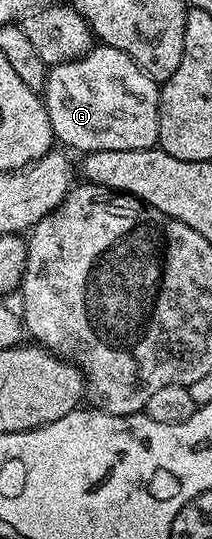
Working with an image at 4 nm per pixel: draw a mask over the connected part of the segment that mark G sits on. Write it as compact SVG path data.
M94 46L89 49L88 54L81 56L78 60L54 64L48 69L45 82L45 91L43 93L45 109L51 118L51 130L58 141L66 144L66 149L74 148L80 154L98 152L99 150L147 150L148 148L158 147L157 135L159 134L159 102L161 101L161 89L158 81L153 80L147 73L136 64L130 56L123 54L123 50L106 48L104 46Z

